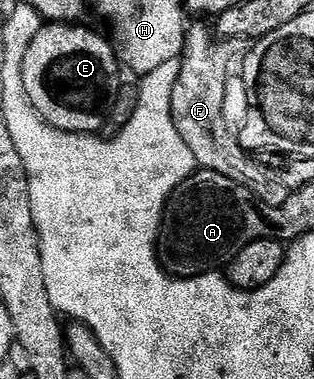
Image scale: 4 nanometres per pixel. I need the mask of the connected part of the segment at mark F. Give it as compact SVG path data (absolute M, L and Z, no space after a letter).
M204 25L187 26L184 34L184 51L180 54L180 70L178 71L178 83L174 83L172 92L172 118L174 127L182 139L186 139L186 147L194 155L197 166L208 171L222 171L227 177L234 178L242 187L246 187L252 192L252 196L264 205L282 207L286 203L290 190L286 183L282 183L282 175L272 168L271 164L259 165L255 161L253 154L240 146L239 140L228 130L228 125L224 122L224 100L228 97L228 68L232 65L232 60L236 57L237 46L227 39L214 39L211 28Z

